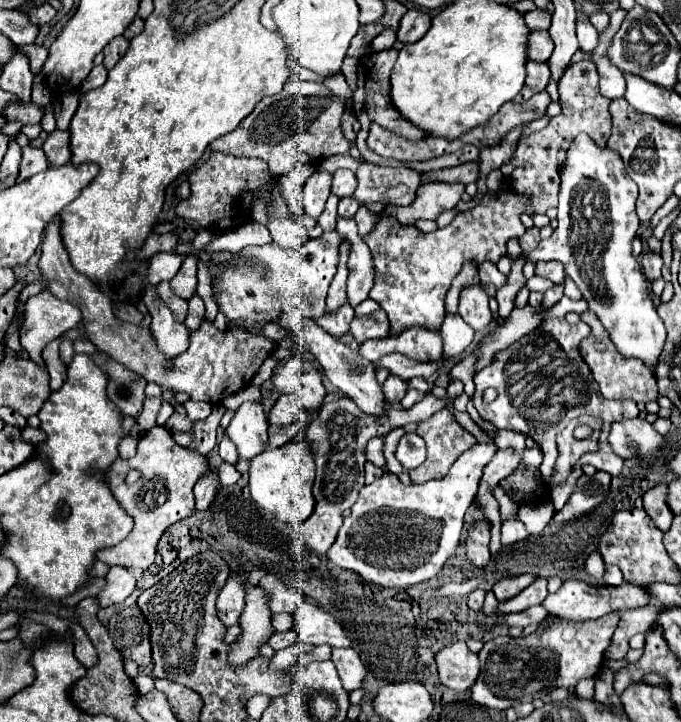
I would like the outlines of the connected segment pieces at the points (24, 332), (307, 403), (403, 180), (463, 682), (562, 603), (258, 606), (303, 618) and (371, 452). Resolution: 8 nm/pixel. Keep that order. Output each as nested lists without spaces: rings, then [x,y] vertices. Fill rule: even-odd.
[[[40,291],[24,303],[20,345],[34,361],[40,361],[42,349],[68,329],[74,329],[80,319],[82,315],[76,307],[48,295],[48,291]]]
[[[294,357],[290,361],[284,361],[274,371],[272,383],[276,385],[280,395],[286,395],[286,393],[298,395],[308,413],[316,411],[324,403],[324,397],[326,397],[320,369],[314,367],[314,363],[306,359]]]
[[[361,162],[354,199],[360,203],[380,201],[384,205],[410,205],[420,185],[420,173],[406,167],[378,167]]]
[[[454,641],[436,651],[436,667],[440,683],[454,691],[468,691],[478,677],[480,663],[464,641]]]
[[[568,579],[564,585],[554,593],[548,595],[542,603],[542,607],[550,613],[556,615],[558,619],[568,619],[568,621],[586,621],[586,619],[598,619],[610,611],[624,611],[624,609],[634,609],[634,607],[644,607],[648,603],[648,593],[640,585],[632,583],[622,583],[618,587],[592,587],[586,581],[578,579]]]
[[[246,581],[246,607],[240,615],[242,637],[240,641],[232,643],[232,663],[242,665],[252,655],[258,655],[258,645],[264,643],[272,633],[274,627],[270,623],[270,611],[266,605],[266,595],[260,587],[252,587]]]
[[[302,601],[294,611],[294,629],[298,633],[300,643],[328,643],[330,647],[350,645],[350,639],[344,635],[340,623],[336,623],[336,619],[330,613],[308,601]]]
[[[372,437],[372,441],[366,447],[366,459],[376,463],[378,467],[386,465],[386,459],[384,459],[384,439],[382,437]]]

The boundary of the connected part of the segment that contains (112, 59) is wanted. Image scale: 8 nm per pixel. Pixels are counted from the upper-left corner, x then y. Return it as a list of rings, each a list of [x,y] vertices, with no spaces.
[[[124,35],[112,39],[112,43],[104,47],[104,67],[112,69],[118,63],[118,59],[128,51],[128,47],[130,47],[130,41]]]

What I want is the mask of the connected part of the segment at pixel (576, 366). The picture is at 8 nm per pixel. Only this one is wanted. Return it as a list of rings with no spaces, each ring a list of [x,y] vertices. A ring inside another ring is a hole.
[[[546,319],[532,333],[512,343],[512,347],[498,351],[492,363],[474,375],[476,393],[472,401],[480,417],[488,419],[498,429],[520,431],[540,445],[544,458],[539,469],[546,484],[551,483],[556,475],[554,467],[558,459],[558,445],[556,445],[558,431],[564,429],[570,419],[580,417],[580,415],[592,415],[592,417],[602,419],[598,451],[582,455],[572,467],[570,477],[564,483],[550,488],[550,499],[556,511],[568,501],[568,495],[572,493],[576,477],[582,475],[584,463],[590,463],[599,471],[608,471],[610,475],[620,475],[624,461],[618,455],[614,455],[614,451],[608,447],[608,427],[614,421],[630,419],[638,415],[638,407],[632,399],[614,401],[614,399],[604,399],[600,395],[596,381],[592,379],[592,373],[586,361],[580,357],[580,349],[578,349],[580,341],[586,339],[588,335],[590,335],[588,325],[582,325],[582,323],[568,325],[564,319]],[[516,359],[540,359],[540,361],[516,361]],[[486,387],[494,387],[498,391],[496,401],[490,405],[482,403],[482,391]]]

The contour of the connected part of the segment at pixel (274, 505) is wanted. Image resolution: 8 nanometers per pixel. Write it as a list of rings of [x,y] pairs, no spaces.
[[[296,435],[280,449],[266,449],[250,463],[250,493],[252,499],[272,513],[282,523],[304,523],[314,513],[314,459],[304,435]]]

